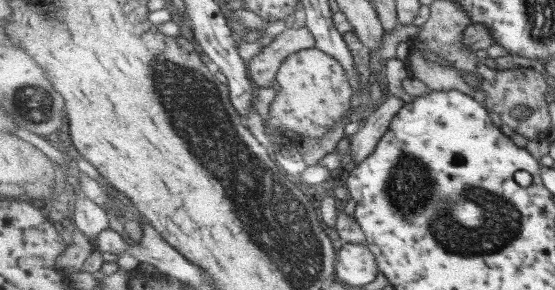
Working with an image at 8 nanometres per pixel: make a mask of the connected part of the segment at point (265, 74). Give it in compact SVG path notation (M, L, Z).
M307 26L283 30L257 56L247 62L252 82L256 87L271 87L285 60L298 51L315 48L316 45L316 37Z

